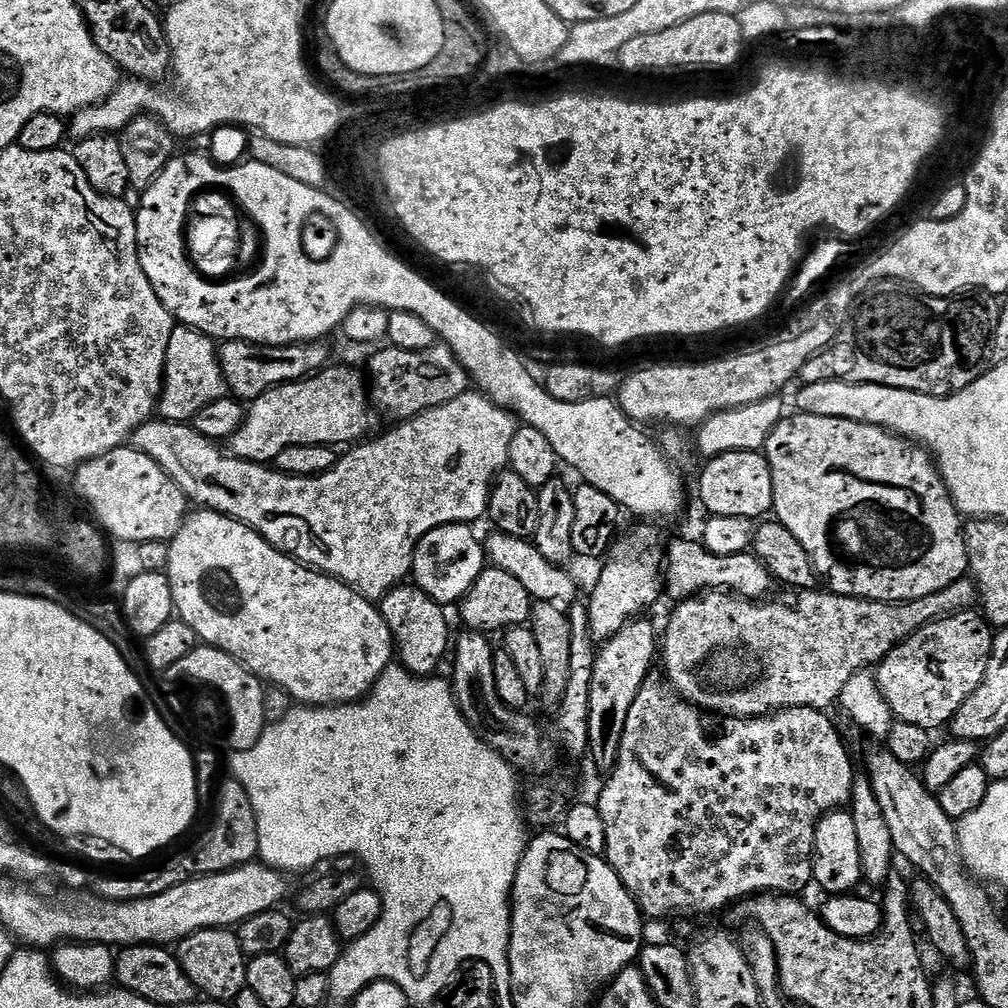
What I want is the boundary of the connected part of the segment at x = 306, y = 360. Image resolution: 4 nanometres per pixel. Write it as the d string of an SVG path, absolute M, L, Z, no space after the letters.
M226 340L219 345L220 365L228 392L241 402L257 400L271 388L283 384L293 384L295 380L306 380L317 372L329 367L327 343L288 344L285 348L275 348L269 344L251 344L245 340Z

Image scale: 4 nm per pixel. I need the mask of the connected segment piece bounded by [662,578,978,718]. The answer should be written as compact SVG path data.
M965 578L963 580L955 580L950 586L946 586L942 590L938 590L934 594L926 594L926 598L918 598L917 600L905 600L903 604L887 604L886 602L882 602L881 600L859 600L857 596L837 596L835 592L831 590L823 590L824 592L820 592L821 590L804 590L799 593L800 596L797 600L772 600L773 598L764 598L761 600L745 600L744 597L738 596L735 594L729 594L724 590L709 590L707 592L699 593L687 600L681 600L679 603L675 605L676 609L672 612L672 617L668 620L668 629L663 629L662 632L662 660L664 656L664 668L668 673L666 673L666 679L669 684L672 685L673 688L676 689L680 694L681 700L688 701L689 704L696 705L697 708L701 710L707 710L709 708L712 712L721 712L724 715L724 718L747 718L749 716L767 716L770 712L780 712L783 708L819 708L821 710L831 709L831 704L835 705L837 701L839 701L840 695L842 694L842 690L846 686L846 682L850 682L850 678L856 672L865 671L869 666L879 665L880 661L884 659L885 656L888 655L889 652L892 651L893 648L896 647L897 644L904 643L905 640L908 639L909 636L912 636L914 633L920 631L921 628L924 628L928 624L933 624L936 620L944 620L947 616L955 616L957 612L966 612L972 609L975 609L978 604L978 589L973 583L971 579Z

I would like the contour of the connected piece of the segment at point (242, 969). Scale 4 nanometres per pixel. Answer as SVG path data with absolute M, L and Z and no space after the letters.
M203 928L190 934L175 945L174 955L179 960L186 978L194 982L197 993L209 996L212 1000L235 1002L238 994L248 987L249 957L244 955L235 931L227 928Z

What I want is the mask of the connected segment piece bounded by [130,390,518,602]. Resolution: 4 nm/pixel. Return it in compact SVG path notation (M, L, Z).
M469 390L463 392L458 398L454 398L454 402L446 402L442 406L426 410L421 416L414 416L411 420L397 423L392 427L396 428L382 433L377 440L369 439L367 442L357 443L351 450L345 451L348 453L345 456L343 453L329 472L322 472L319 476L288 476L284 472L277 472L275 467L267 464L255 464L249 460L239 460L227 451L224 451L225 453L220 452L221 445L217 441L207 440L205 436L198 434L198 430L193 428L191 423L178 420L150 419L142 426L138 426L136 432L133 432L130 444L137 452L154 458L154 462L158 462L162 466L162 470L166 470L166 474L170 478L174 478L174 482L178 482L178 486L193 505L204 510L220 512L223 516L232 516L235 520L242 521L243 524L247 524L249 528L254 529L266 542L270 542L280 551L288 553L289 556L299 560L300 563L309 565L321 572L327 572L328 575L335 576L337 580L349 584L356 591L362 593L367 600L378 602L390 590L394 590L411 577L412 555L416 553L418 542L426 534L430 534L430 530L441 528L444 524L471 525L472 520L481 519L483 521L485 519L488 500L492 497L492 486L495 484L497 476L508 468L510 442L514 442L518 420L505 408L499 408L483 392Z

